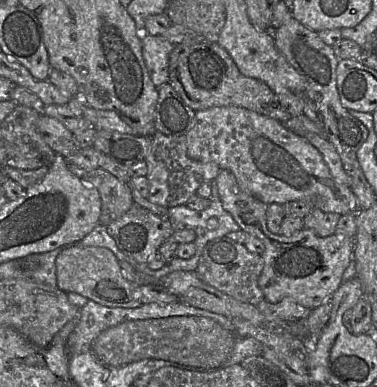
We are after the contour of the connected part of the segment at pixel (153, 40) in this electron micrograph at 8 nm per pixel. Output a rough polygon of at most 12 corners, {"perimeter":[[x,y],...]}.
{"perimeter":[[141,33],[142,55],[153,84],[169,82],[174,47]]}

